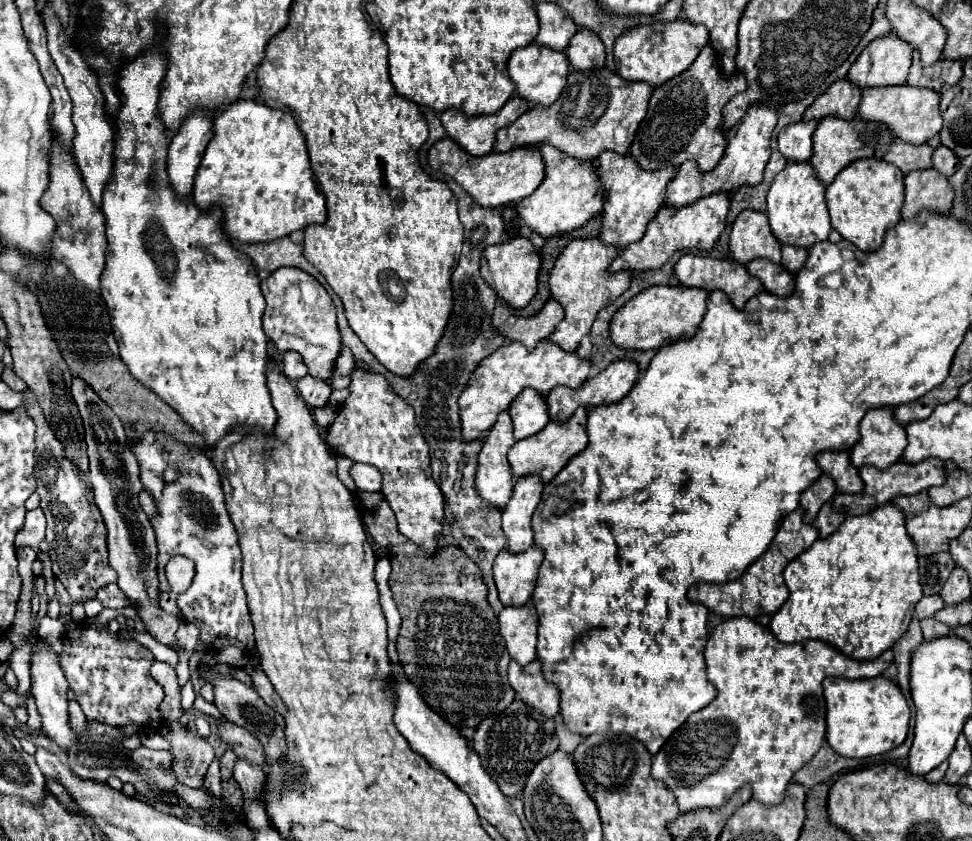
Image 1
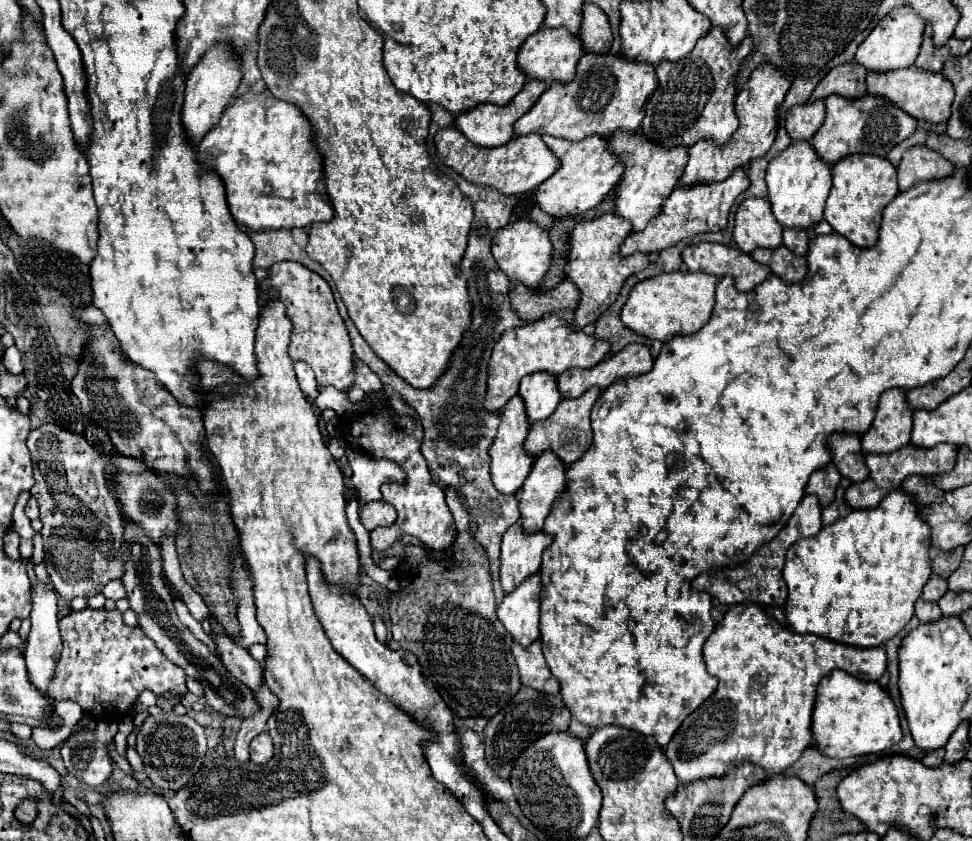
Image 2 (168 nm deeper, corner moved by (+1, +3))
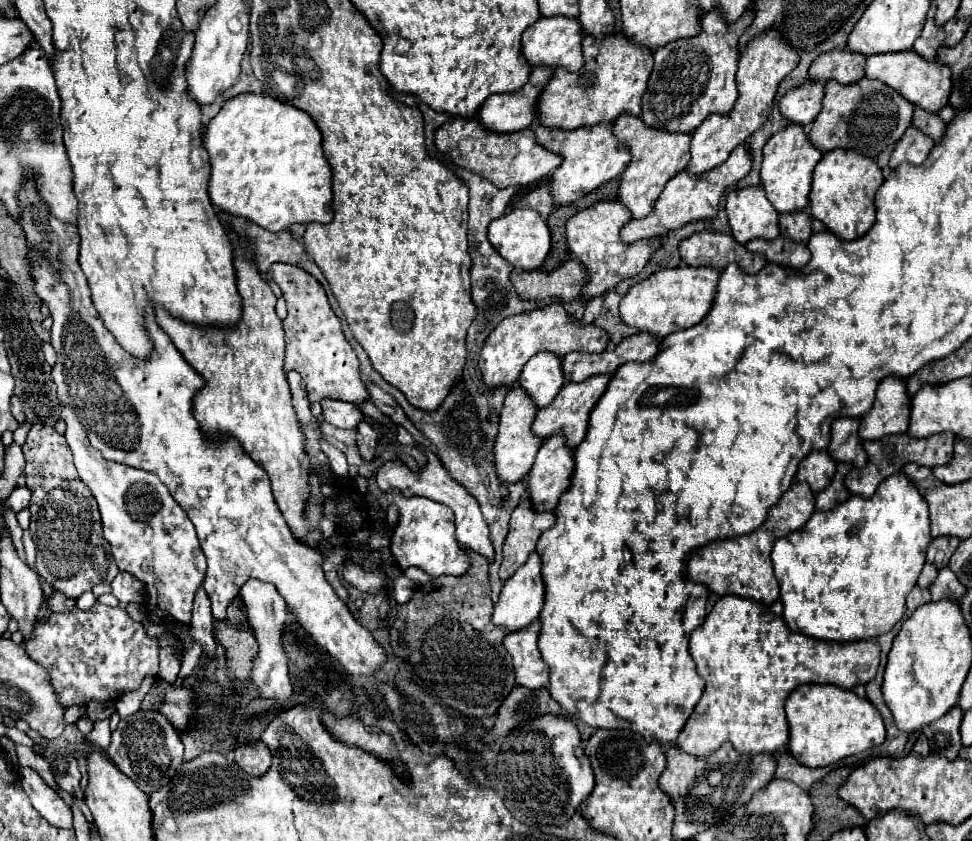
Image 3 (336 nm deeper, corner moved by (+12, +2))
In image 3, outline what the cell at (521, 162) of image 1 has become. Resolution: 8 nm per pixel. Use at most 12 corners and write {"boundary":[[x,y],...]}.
{"boundary":[[452,117],[436,147],[496,187],[532,185],[562,163],[534,131],[492,133]]}

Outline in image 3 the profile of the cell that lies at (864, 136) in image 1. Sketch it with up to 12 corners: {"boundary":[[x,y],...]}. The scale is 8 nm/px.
{"boundary":[[878,79],[826,83],[820,151],[892,149],[914,105]]}

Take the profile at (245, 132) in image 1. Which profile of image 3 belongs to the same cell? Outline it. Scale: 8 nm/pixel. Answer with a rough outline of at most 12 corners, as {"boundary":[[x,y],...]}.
{"boundary":[[228,99],[208,123],[210,201],[268,231],[332,221],[308,113]]}

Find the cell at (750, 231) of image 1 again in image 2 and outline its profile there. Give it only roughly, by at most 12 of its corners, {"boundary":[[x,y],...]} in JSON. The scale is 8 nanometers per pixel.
{"boundary":[[745,198],[735,214],[739,250],[775,250],[783,226],[761,198]]}

